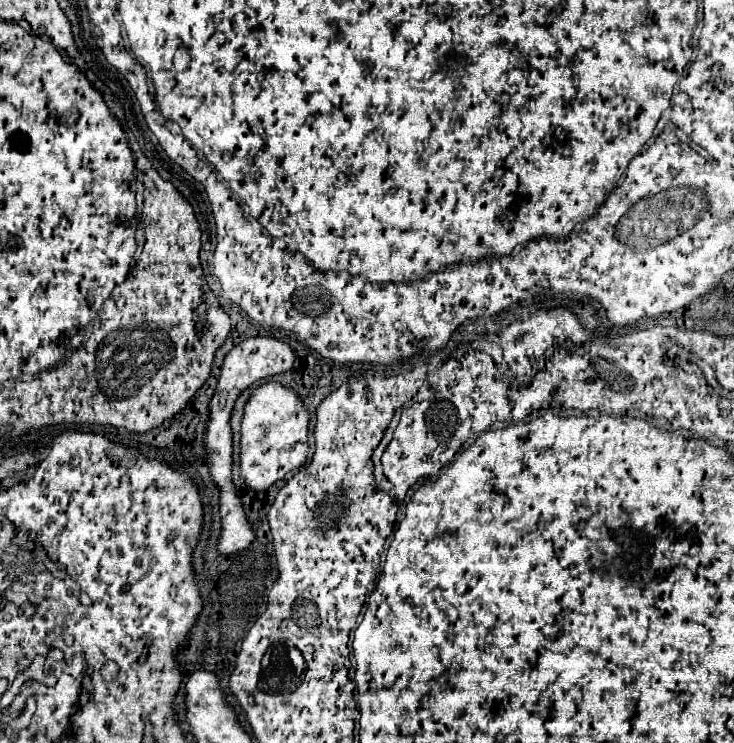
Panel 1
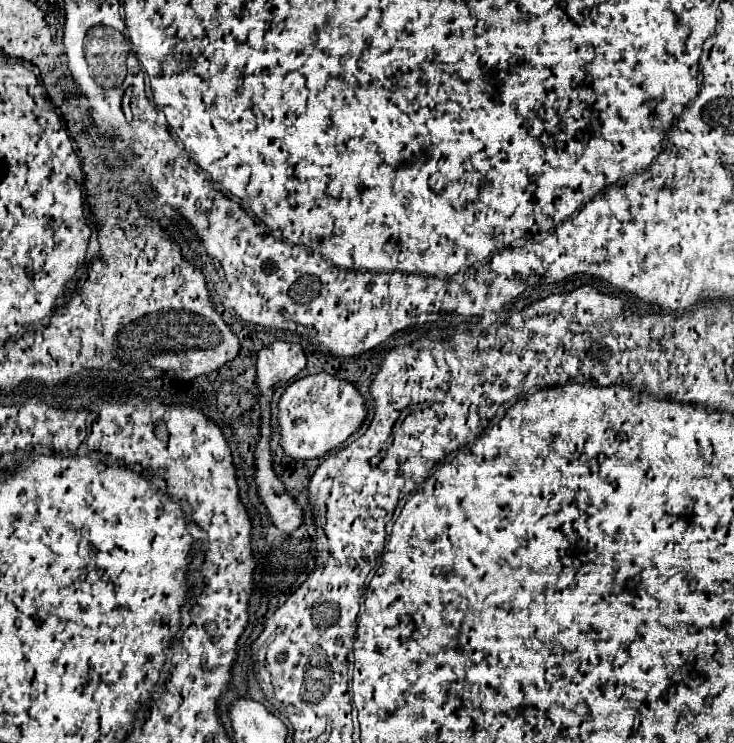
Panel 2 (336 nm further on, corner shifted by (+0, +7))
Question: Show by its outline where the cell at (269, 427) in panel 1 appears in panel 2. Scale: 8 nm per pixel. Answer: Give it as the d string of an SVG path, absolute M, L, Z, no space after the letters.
M313 374L295 380L279 402L281 446L295 460L313 460L345 442L367 418L367 404L355 384L331 374Z

